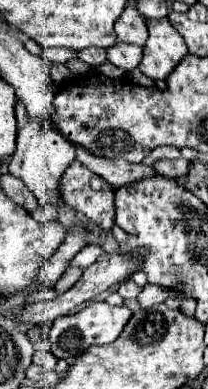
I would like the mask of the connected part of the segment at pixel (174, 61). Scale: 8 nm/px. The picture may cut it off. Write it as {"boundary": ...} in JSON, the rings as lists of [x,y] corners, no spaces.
{"boundary":[[[166,17],[158,21],[148,19],[148,33],[150,37],[144,45],[140,71],[154,81],[164,81],[188,53],[188,49],[180,33],[170,25]]]}

